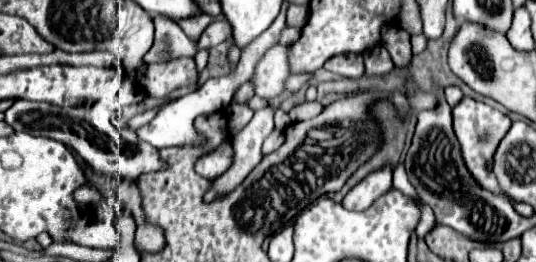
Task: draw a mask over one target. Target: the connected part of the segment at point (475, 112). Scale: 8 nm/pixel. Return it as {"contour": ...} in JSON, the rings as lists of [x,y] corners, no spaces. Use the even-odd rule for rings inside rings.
{"contour":[[[464,96],[460,100],[460,104],[456,104],[452,108],[452,116],[454,116],[454,132],[462,144],[462,156],[466,160],[466,166],[468,170],[472,172],[472,176],[480,182],[480,186],[492,190],[492,192],[502,192],[494,174],[492,174],[492,154],[498,146],[498,142],[502,140],[502,136],[508,132],[510,128],[510,118],[506,114],[502,114],[500,110],[492,108],[492,106],[486,106],[484,102],[478,102],[470,96]]]}

